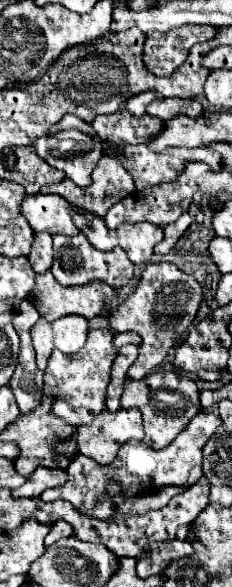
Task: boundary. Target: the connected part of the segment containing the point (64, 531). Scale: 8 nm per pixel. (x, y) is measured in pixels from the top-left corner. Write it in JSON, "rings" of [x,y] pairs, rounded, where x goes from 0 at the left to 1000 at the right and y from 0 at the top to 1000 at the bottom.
{"rings":[[[246,888],[246,891],[220,894],[211,911],[194,915],[194,928],[228,928],[246,918],[263,918],[263,915],[297,915],[297,911],[306,911],[306,894],[280,891],[280,888]]]}

